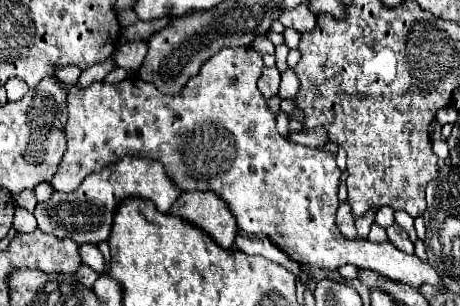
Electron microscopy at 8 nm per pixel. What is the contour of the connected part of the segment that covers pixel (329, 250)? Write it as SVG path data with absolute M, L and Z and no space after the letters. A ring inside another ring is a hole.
M224 47L224 49L220 49L220 53L212 55L212 57L204 63L204 67L200 69L200 73L198 73L196 77L192 77L192 79L186 83L186 87L182 89L182 93L176 95L176 97L172 97L172 95L160 95L160 91L158 91L152 83L142 81L142 79L132 79L132 77L130 77L130 79L124 79L124 81L120 81L120 83L114 83L114 85L108 85L108 83L92 83L92 85L86 87L86 89L70 89L70 93L68 93L68 97L66 97L66 101L68 101L68 121L66 121L66 129L64 129L64 133L66 133L66 153L64 153L64 157L62 157L62 161L60 161L60 167L58 167L58 171L56 171L56 175L52 177L52 181L48 181L48 185L50 185L54 191L72 191L72 189L78 189L78 185L82 183L82 179L84 179L86 175L90 175L90 173L94 173L94 171L100 171L100 169L104 169L104 167L108 167L108 165L112 165L112 161L116 161L116 159L120 159L120 157L126 157L126 155L130 155L130 157L150 157L150 159L160 161L160 163L164 165L168 177L172 179L172 183L174 183L182 193L186 193L186 191L212 191L212 193L216 193L216 195L228 205L228 209L232 211L232 215L236 217L238 229L242 229L242 231L248 233L248 235L260 235L260 233L266 235L274 245L278 245L282 251L286 251L286 253L288 253L294 261L298 261L300 265L320 267L320 269L330 269L330 271L334 271L334 269L338 269L338 267L350 263L350 265L356 265L356 267L360 267L360 269L378 271L378 273L382 273L382 275L386 275L386 277L390 277L390 279L394 279L394 281L408 283L410 287L416 287L416 289L418 289L420 285L424 285L424 283L434 285L434 287L440 287L442 281L440 281L438 273L436 273L428 263L420 261L416 255L406 255L406 253L398 251L390 241L386 241L386 243L370 243L370 241L362 241L362 239L350 241L350 239L346 239L346 237L338 231L338 227L336 227L338 197L336 197L336 195L338 195L338 183L340 183L340 175L342 175L342 173L340 173L340 169L338 169L338 165L336 165L336 161L334 161L334 155L324 153L324 151L318 151L318 149L310 149L310 147L292 145L286 137L282 137L282 135L278 133L278 129L276 129L276 119L272 117L272 113L270 113L268 105L266 105L266 99L260 95L260 91L258 91L258 87L256 87L262 69L264 69L262 53L256 51L254 47ZM228 151L234 151L234 157L232 157L232 159L228 159Z

